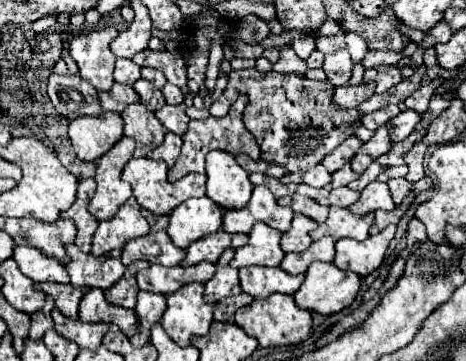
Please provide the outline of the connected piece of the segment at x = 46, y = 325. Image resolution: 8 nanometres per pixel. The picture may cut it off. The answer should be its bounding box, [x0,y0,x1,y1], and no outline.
[29,297,53,339]

